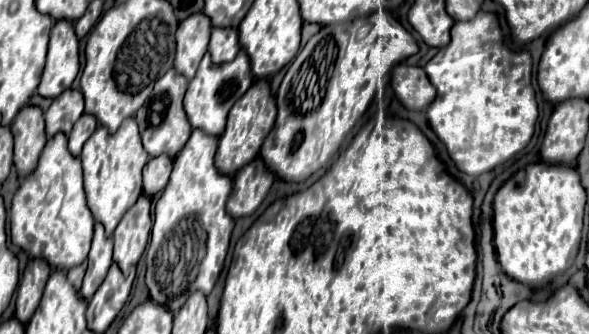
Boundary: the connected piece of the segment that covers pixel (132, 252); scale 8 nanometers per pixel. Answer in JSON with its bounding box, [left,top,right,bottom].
[113,194,153,272]

